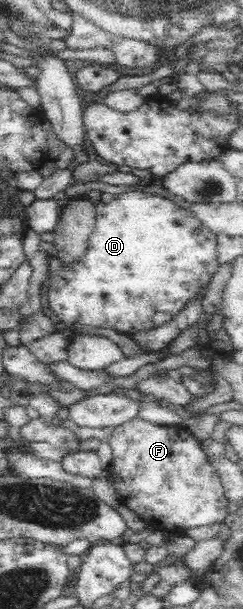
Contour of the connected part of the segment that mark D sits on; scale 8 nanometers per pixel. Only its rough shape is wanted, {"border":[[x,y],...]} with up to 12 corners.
{"border":[[164,196],[94,202],[50,256],[67,325],[160,326],[218,270],[216,233]]}

